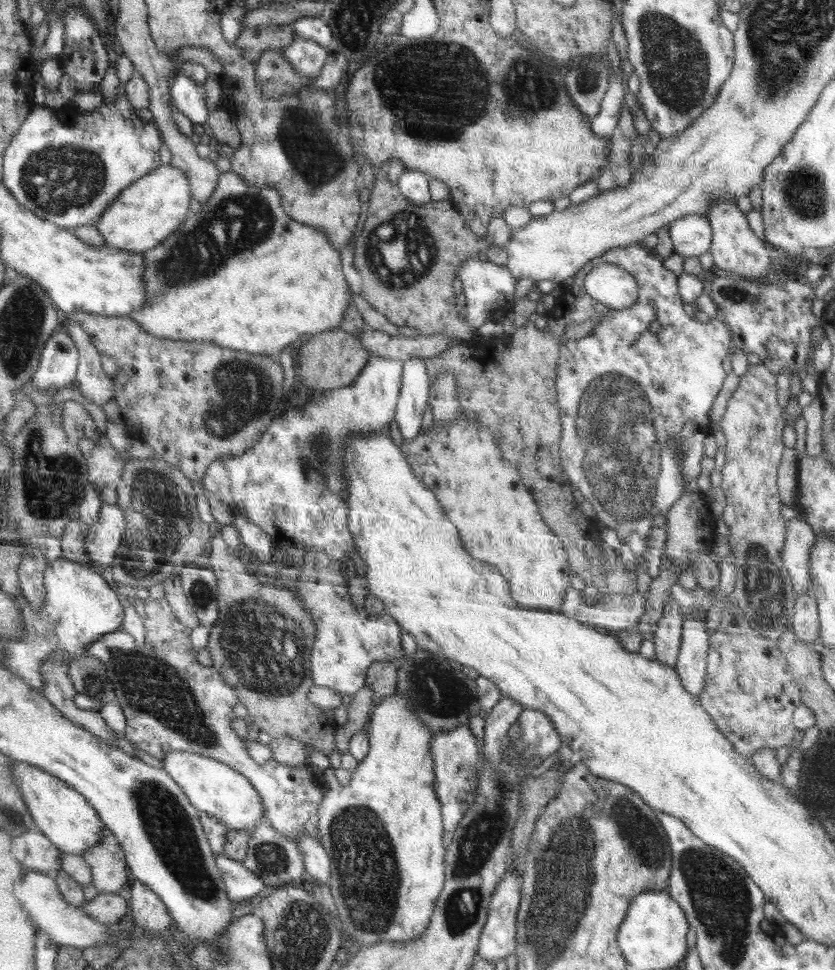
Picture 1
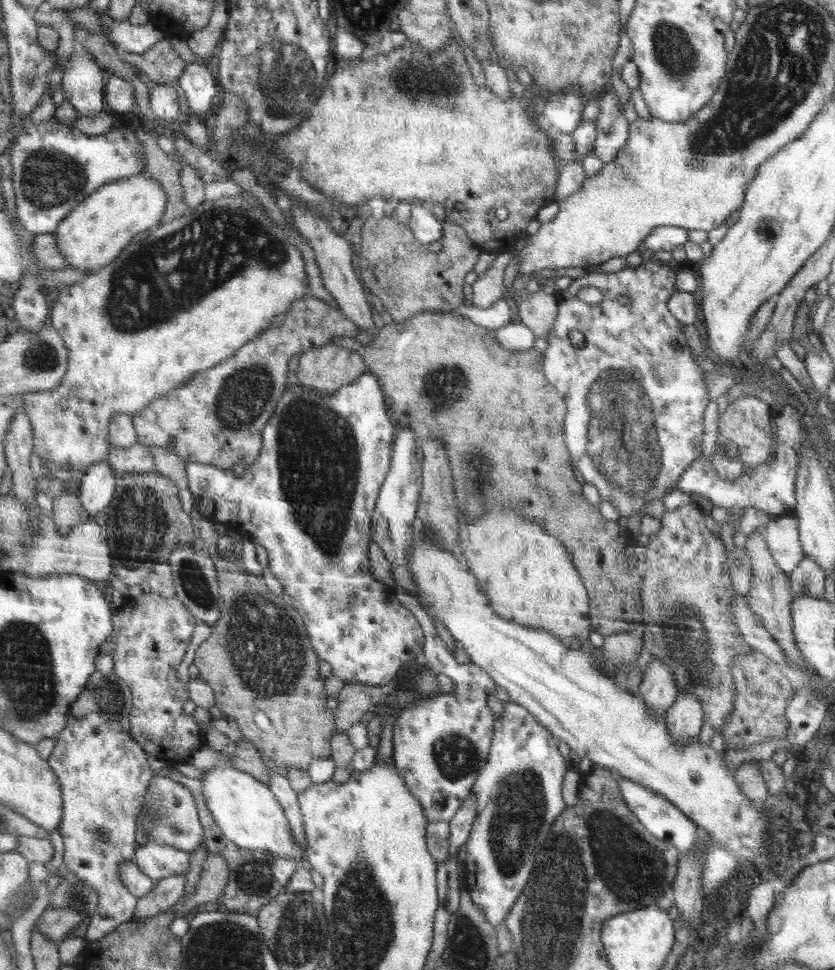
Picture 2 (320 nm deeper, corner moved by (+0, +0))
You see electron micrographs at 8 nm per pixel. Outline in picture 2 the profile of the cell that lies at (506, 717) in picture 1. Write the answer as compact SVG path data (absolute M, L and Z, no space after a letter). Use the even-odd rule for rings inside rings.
M471 793L468 800L464 802L460 809L457 810L456 816L449 823L449 858L452 858L457 853L460 846L465 844L469 839L474 819L478 814L477 804L475 802L475 794Z

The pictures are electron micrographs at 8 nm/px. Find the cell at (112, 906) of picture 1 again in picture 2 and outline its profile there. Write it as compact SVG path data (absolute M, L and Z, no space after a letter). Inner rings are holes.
M73 908L48 909L35 922L35 930L39 930L48 940L58 943L67 934L77 928L84 920L85 912Z

